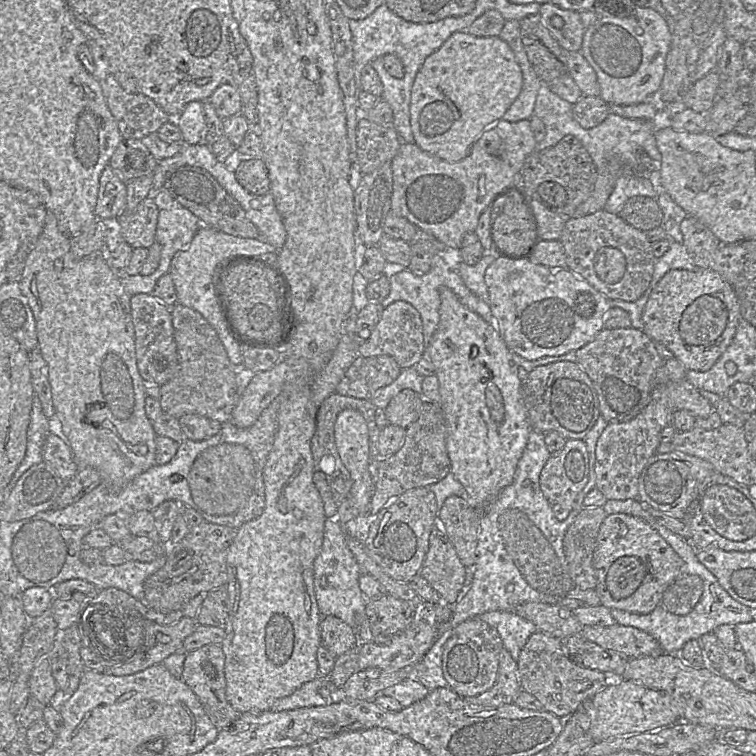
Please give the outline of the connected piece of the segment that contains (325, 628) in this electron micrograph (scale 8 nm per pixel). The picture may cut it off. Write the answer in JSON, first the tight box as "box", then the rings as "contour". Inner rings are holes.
{"box":[320,616,358,657],"contour":[[[324,616],[320,621],[321,646],[335,657],[358,647],[357,633],[335,616]]]}

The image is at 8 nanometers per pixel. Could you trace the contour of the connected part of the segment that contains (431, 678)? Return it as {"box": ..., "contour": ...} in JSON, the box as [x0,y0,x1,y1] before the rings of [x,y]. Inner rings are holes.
{"box":[413,628,453,691],"contour":[[[453,628],[445,629],[419,663],[413,666],[413,677],[429,691],[450,688],[442,671],[444,645],[452,635]]]}

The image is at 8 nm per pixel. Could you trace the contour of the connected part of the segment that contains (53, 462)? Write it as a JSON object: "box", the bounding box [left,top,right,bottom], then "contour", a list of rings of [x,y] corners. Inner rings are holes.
{"box":[43,432,78,482],"contour":[[[50,432],[43,447],[43,459],[65,482],[78,472],[72,451],[61,434]]]}

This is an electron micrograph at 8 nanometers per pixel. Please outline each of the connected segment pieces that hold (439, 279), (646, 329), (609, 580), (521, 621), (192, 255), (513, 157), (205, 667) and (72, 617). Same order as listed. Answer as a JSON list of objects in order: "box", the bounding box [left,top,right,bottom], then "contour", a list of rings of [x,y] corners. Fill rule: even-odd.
[{"box":[381,255,495,350],"contour":[[[434,255],[431,263],[431,268],[424,274],[417,274],[410,269],[405,269],[401,272],[393,274],[389,277],[390,291],[381,302],[381,305],[386,308],[392,302],[402,300],[410,303],[420,314],[423,325],[424,350],[430,339],[432,338],[440,319],[440,287],[447,287],[454,292],[462,304],[469,310],[478,314],[491,326],[495,326],[495,318],[491,313],[490,306],[475,294],[473,294],[461,279],[458,271],[448,267],[443,258],[439,255]]]},{"box":[642,269,740,372],"contour":[[[710,269],[668,271],[652,289],[642,313],[642,331],[664,345],[686,370],[705,372],[731,343],[740,310],[730,284]]]},{"box":[593,513,682,614],"contour":[[[615,513],[607,515],[599,528],[593,553],[593,568],[597,577],[595,591],[601,605],[608,609],[649,614],[660,604],[666,589],[682,574],[682,560],[646,522],[629,514]]]},{"box":[474,611,538,661],"contour":[[[489,611],[474,618],[486,622],[497,630],[502,639],[503,648],[510,653],[515,661],[518,660],[520,651],[528,638],[538,630],[535,624],[513,611]]]},{"box":[169,226,278,369],"contour":[[[200,226],[188,248],[178,251],[170,265],[169,274],[173,280],[177,301],[199,312],[215,329],[228,358],[237,369],[243,366],[243,350],[237,345],[226,329],[223,317],[215,297],[216,270],[220,261],[233,254],[257,254],[278,251],[262,239],[236,237],[208,226]]]},{"box":[391,119,537,249],"contour":[[[530,119],[494,121],[485,127],[469,154],[458,162],[445,161],[423,151],[414,142],[403,143],[391,161],[391,211],[446,246],[460,249],[463,236],[475,231],[482,212],[497,195],[515,186],[519,172],[537,143]]]},{"box":[182,644,240,729],"contour":[[[220,644],[204,645],[186,653],[182,680],[198,697],[207,715],[218,729],[230,727],[240,717],[226,698],[225,655]]]},{"box":[50,590,99,632],"contour":[[[99,590],[90,593],[73,593],[70,598],[54,598],[50,612],[59,632],[74,624],[80,624],[83,612],[95,597],[97,591]]]}]

